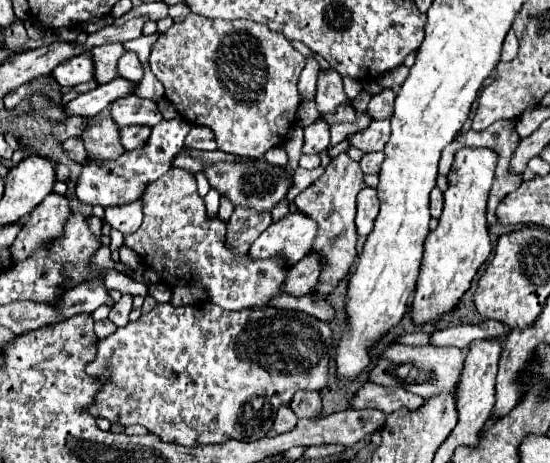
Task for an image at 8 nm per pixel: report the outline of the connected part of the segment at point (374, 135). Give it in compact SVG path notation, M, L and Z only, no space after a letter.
M372 120L364 132L348 136L348 144L362 150L364 154L380 152L386 146L388 136L390 136L390 120Z

